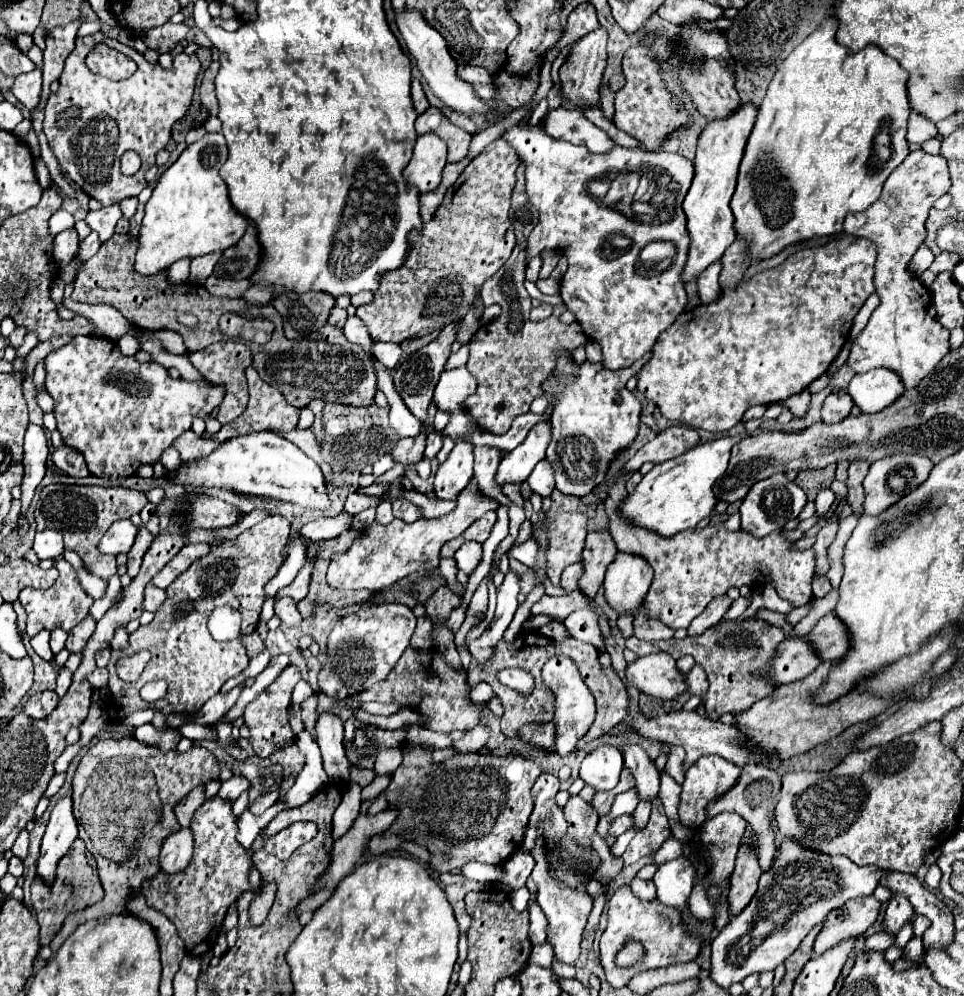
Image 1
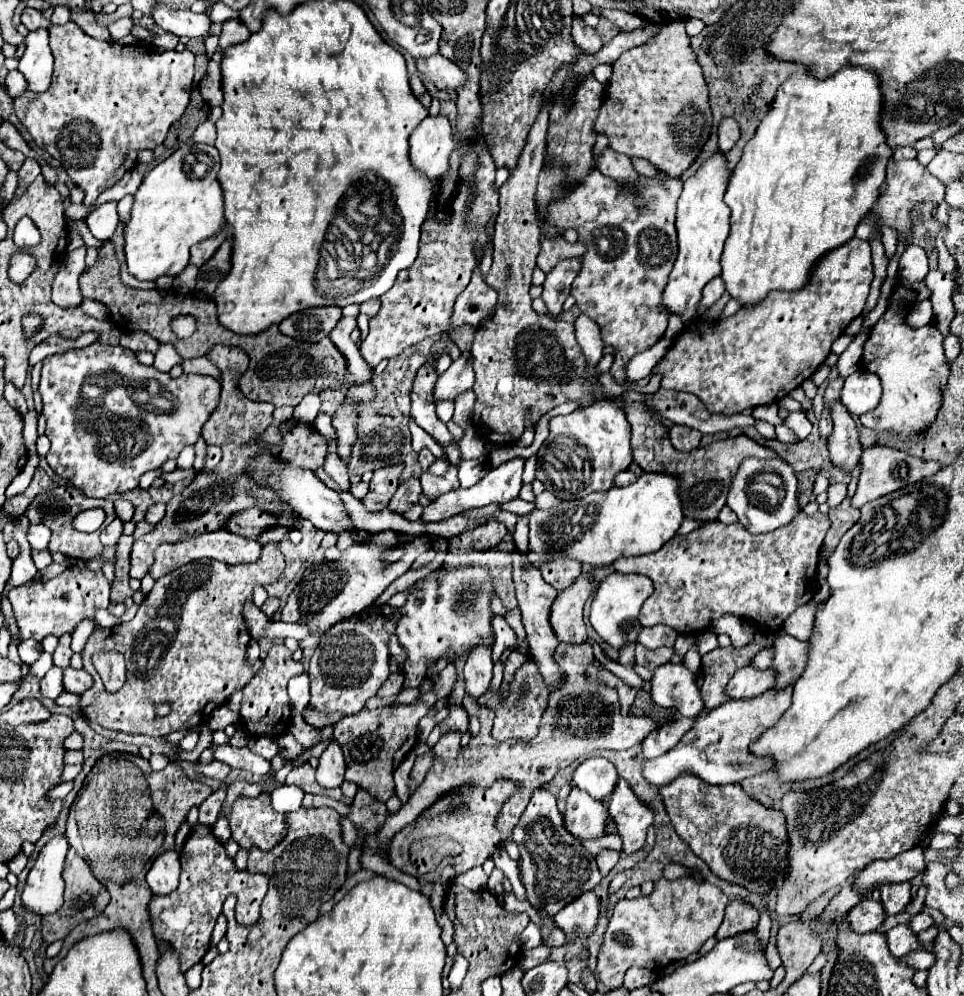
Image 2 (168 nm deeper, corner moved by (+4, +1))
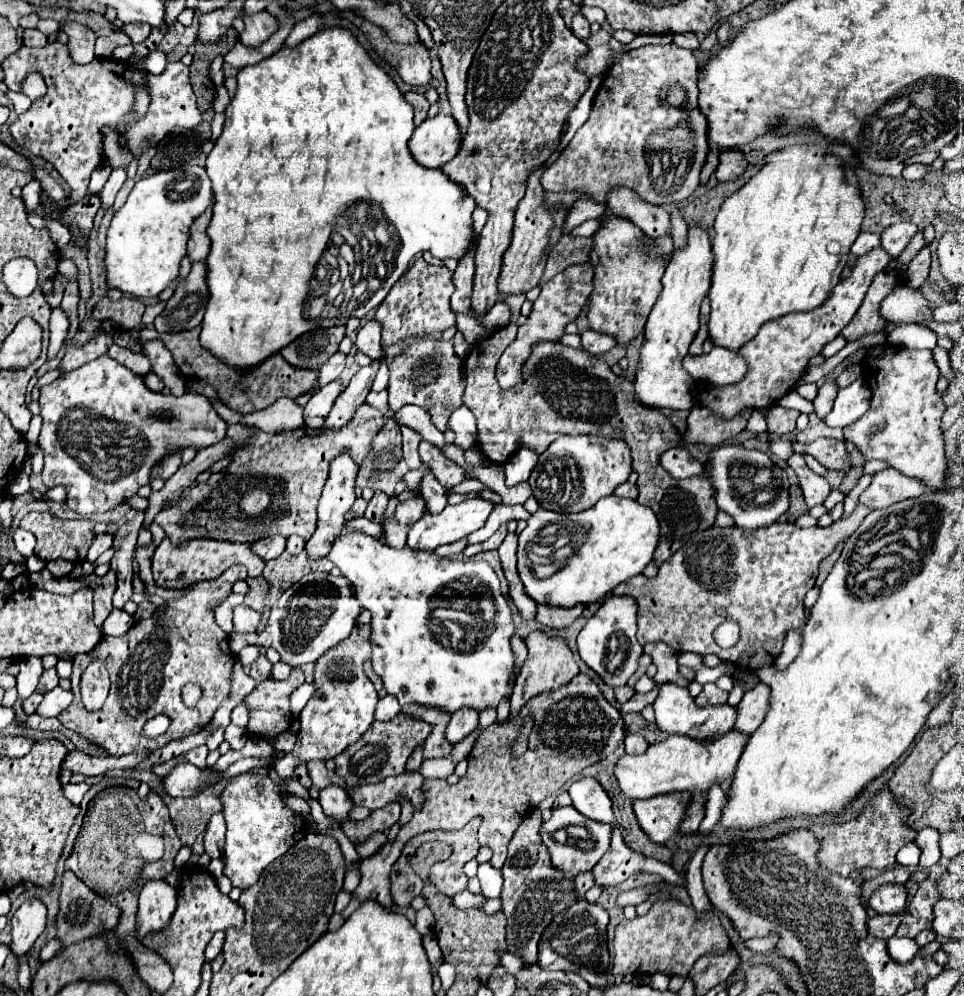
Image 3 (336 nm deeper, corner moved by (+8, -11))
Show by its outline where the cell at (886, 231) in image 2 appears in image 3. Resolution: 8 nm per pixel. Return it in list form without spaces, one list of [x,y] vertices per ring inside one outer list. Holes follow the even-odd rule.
[[[928,151],[928,152],[924,152],[920,155],[916,155],[913,157],[908,158],[905,161],[905,165],[911,165],[913,163],[922,163],[922,164],[932,164],[937,158],[939,157],[938,152],[936,151]]]

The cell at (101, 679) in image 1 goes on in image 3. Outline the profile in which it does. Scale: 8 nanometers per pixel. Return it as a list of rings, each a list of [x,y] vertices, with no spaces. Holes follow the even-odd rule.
[[[56,686],[54,690],[44,694],[42,704],[38,706],[38,714],[40,716],[58,716],[62,710],[68,708],[68,704],[72,704],[72,690],[64,690],[60,686]]]

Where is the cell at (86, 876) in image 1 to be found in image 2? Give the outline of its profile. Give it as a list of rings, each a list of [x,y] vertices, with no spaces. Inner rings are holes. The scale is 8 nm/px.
[[[74,848],[68,850],[68,856],[66,856],[66,864],[64,864],[64,872],[62,872],[62,878],[66,882],[66,890],[64,890],[64,904],[58,912],[54,914],[48,914],[48,916],[42,916],[42,936],[44,936],[44,942],[46,944],[52,944],[56,940],[64,940],[74,928],[76,924],[84,922],[84,920],[92,920],[100,914],[100,910],[104,910],[110,902],[110,894],[108,890],[104,888],[102,882],[98,882],[90,870],[90,866],[84,862],[84,858],[80,858],[76,854]]]

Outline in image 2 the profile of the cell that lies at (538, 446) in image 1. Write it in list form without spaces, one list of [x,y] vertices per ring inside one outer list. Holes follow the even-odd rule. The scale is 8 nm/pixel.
[[[516,458],[516,460],[508,460],[504,464],[500,464],[498,468],[492,468],[484,480],[480,480],[476,486],[472,488],[458,488],[458,490],[452,490],[448,494],[442,494],[440,498],[436,498],[430,506],[424,508],[424,514],[422,514],[422,522],[444,522],[452,516],[458,516],[458,514],[464,514],[466,510],[472,510],[472,508],[482,508],[482,506],[488,506],[488,504],[504,504],[504,502],[510,502],[518,496],[520,488],[522,488],[522,472],[524,472],[524,460]]]

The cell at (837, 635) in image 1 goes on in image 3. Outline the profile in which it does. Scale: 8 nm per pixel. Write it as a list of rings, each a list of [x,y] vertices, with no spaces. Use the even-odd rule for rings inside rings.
[[[756,684],[752,690],[748,690],[738,704],[738,720],[736,720],[736,730],[744,734],[752,734],[766,718],[766,712],[770,708],[770,686],[768,684]]]

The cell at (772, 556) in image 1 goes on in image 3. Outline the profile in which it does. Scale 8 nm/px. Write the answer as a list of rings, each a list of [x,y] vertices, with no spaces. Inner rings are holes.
[[[858,506],[850,518],[838,520],[828,528],[812,526],[798,528],[794,522],[776,522],[764,530],[744,534],[740,528],[708,528],[696,538],[686,542],[676,554],[672,554],[658,570],[654,578],[642,574],[628,578],[628,582],[618,584],[614,596],[632,596],[638,602],[638,642],[644,646],[654,640],[666,642],[676,652],[696,652],[696,654],[716,654],[720,660],[732,662],[738,668],[754,670],[756,666],[772,664],[780,650],[788,630],[804,624],[804,594],[814,586],[818,576],[818,562],[826,558],[834,546],[848,538],[864,520],[870,510]],[[722,622],[738,622],[740,640],[732,648],[720,648],[714,640],[714,630]]]

